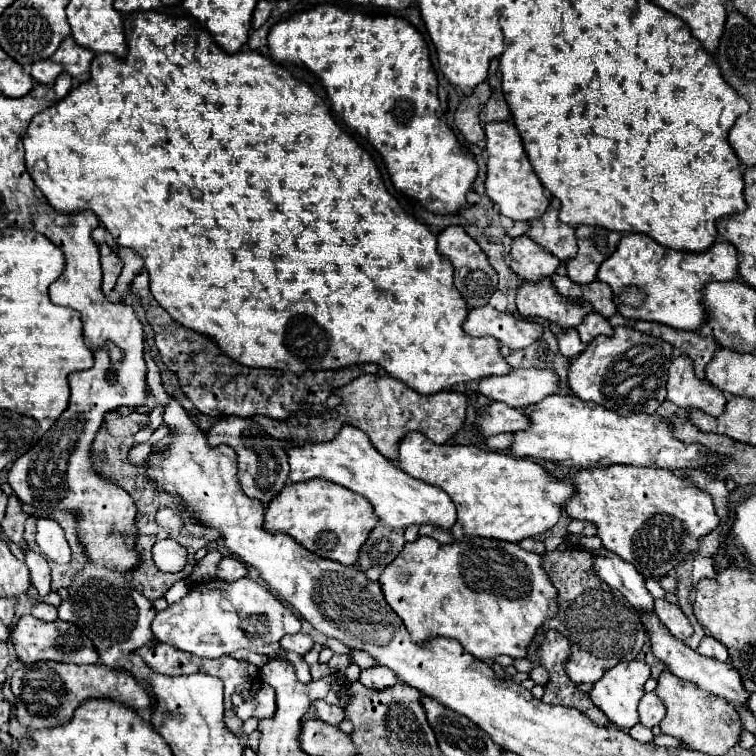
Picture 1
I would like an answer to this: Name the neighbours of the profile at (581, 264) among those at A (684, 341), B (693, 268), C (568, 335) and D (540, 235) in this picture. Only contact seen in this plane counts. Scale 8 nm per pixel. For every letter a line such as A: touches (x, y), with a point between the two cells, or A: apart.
A: apart
B: touches (609, 256)
C: apart
D: touches (577, 246)

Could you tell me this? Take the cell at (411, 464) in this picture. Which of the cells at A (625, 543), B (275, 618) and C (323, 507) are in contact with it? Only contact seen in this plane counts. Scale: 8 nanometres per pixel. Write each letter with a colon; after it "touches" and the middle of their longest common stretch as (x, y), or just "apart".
A: touches (573, 494)
B: apart
C: apart

